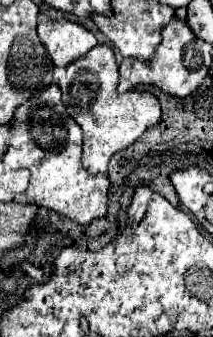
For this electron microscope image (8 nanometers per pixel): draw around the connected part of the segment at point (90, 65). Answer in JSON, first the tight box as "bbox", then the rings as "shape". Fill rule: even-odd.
{"bbox":[57,45,161,175],"shape":[[[109,45],[93,47],[85,57],[67,67],[63,83],[57,83],[63,93],[63,105],[83,129],[83,165],[91,175],[107,175],[109,159],[133,145],[149,127],[161,119],[161,105],[149,91],[117,91],[117,61]]]}

